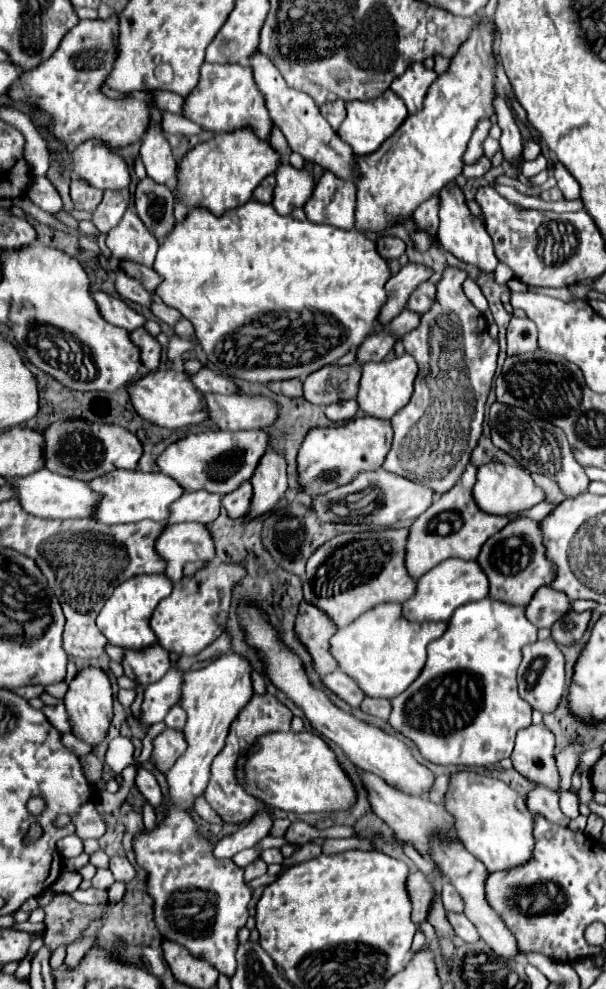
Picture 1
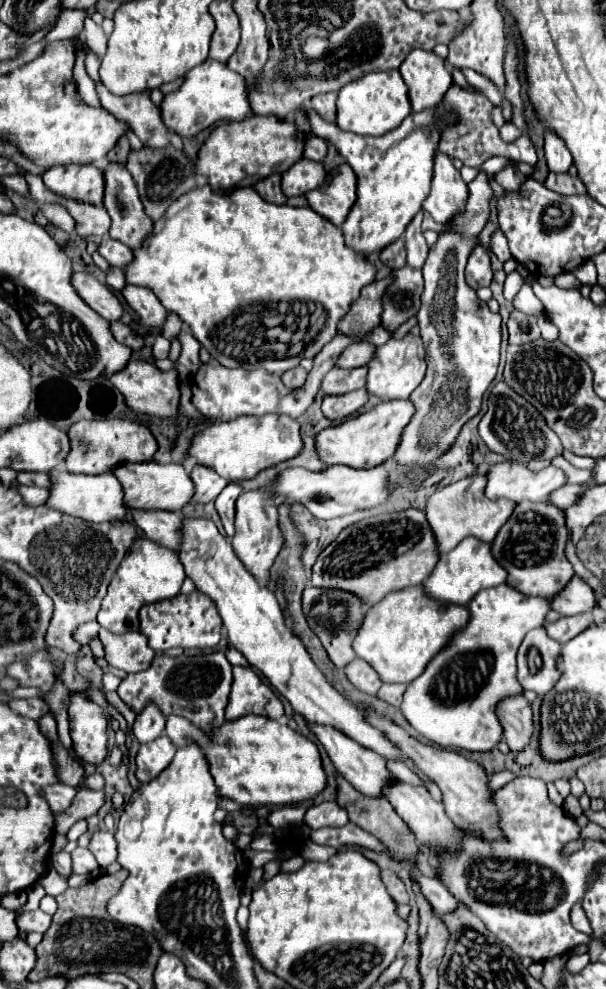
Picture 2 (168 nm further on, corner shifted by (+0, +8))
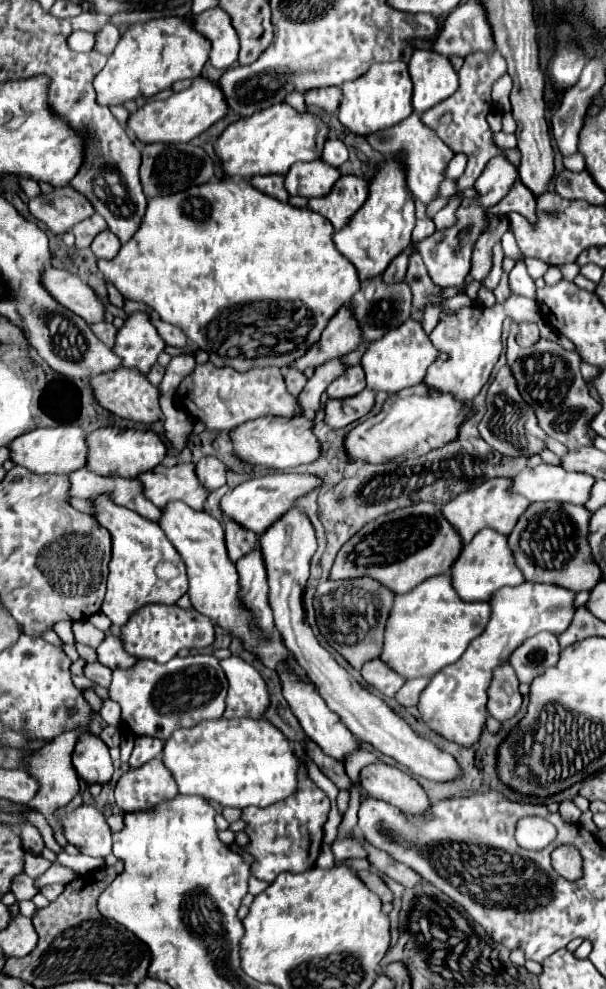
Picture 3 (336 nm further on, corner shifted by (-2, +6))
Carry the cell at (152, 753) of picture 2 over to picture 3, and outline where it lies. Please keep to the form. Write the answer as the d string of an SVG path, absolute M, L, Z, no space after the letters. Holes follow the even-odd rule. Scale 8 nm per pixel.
M154 758L140 768L128 770L114 788L116 806L124 812L144 810L160 800L172 798L178 794L174 776L164 766L162 758Z

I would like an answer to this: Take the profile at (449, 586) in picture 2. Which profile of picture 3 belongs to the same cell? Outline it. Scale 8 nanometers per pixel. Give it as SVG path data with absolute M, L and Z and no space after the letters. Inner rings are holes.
M480 530L472 542L462 546L460 556L450 568L452 572L452 586L456 594L466 600L466 602L478 602L478 600L488 600L490 594L502 586L518 586L524 582L522 572L518 570L514 556L510 554L506 536L498 534L496 530Z

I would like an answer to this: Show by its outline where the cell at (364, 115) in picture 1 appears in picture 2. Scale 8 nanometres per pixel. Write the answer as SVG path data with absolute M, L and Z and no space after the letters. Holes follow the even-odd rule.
M398 70L370 72L352 84L346 84L338 92L338 128L364 136L382 136L400 126L400 122L412 112L408 100L408 88Z

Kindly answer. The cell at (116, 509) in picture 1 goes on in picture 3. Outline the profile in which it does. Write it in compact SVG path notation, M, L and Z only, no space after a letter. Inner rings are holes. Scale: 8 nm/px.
M160 464L154 470L138 474L138 480L146 498L160 510L174 500L182 500L190 508L202 510L202 504L208 496L208 492L198 484L194 464L176 464L172 468Z

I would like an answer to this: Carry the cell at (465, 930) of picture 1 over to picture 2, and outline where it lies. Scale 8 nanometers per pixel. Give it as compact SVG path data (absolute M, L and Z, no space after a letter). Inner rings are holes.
M416 874L414 876L414 882L418 884L422 896L432 904L432 908L436 912L450 912L454 908L458 908L458 900L444 888L444 884L436 878L430 878L430 876L422 876L422 874Z

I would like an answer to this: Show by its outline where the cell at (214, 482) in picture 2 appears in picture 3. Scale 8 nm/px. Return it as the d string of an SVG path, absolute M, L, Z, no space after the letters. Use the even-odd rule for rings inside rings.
M206 456L196 464L196 476L206 490L218 490L226 484L226 466L216 456Z

